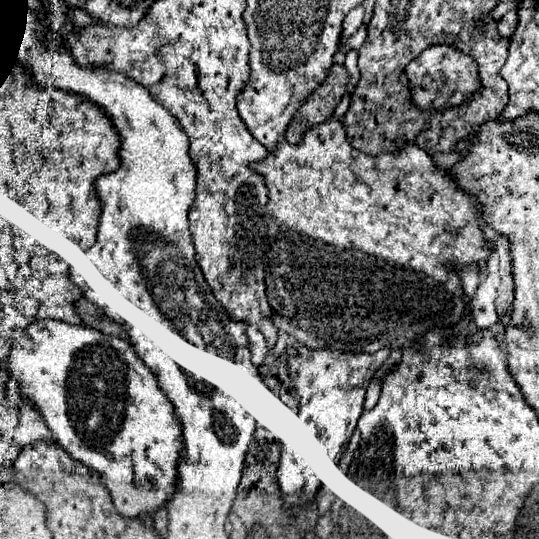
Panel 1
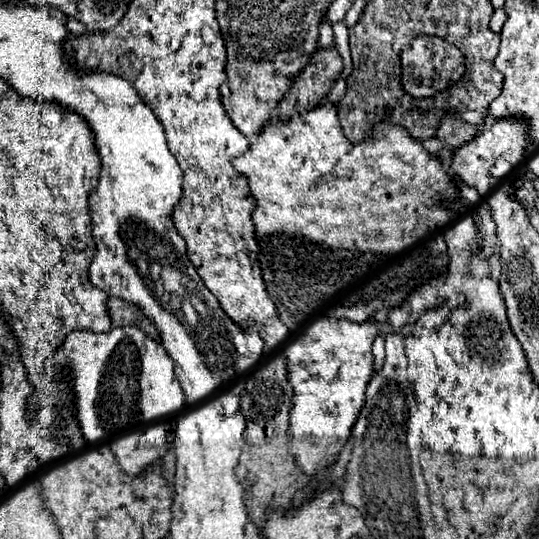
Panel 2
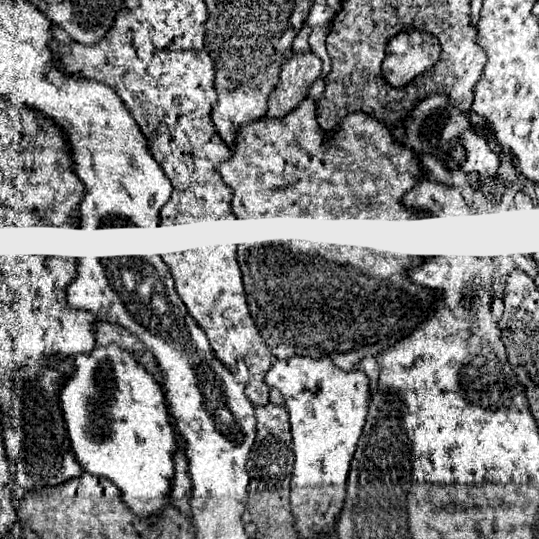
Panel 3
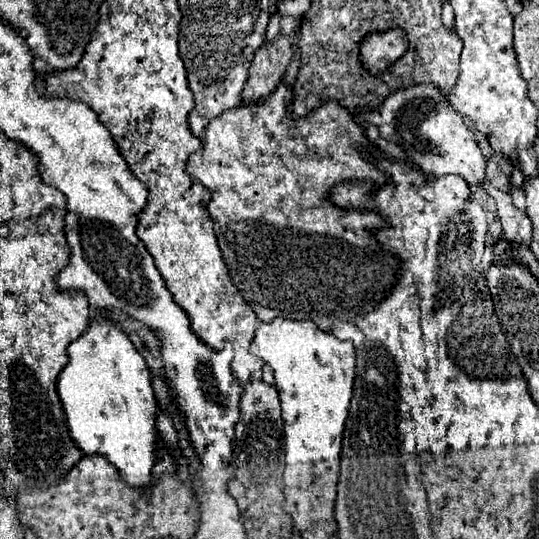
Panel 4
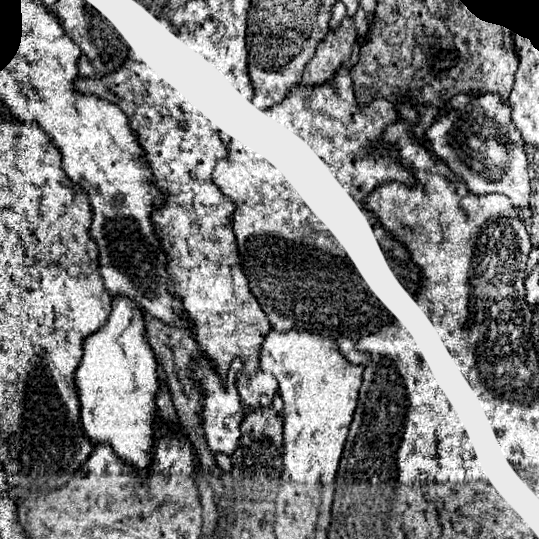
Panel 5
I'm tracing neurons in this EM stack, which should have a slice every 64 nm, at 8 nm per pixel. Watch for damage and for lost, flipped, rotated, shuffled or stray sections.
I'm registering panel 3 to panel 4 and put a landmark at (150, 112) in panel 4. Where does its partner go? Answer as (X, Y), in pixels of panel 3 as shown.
(174, 107)

